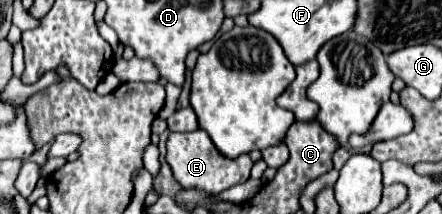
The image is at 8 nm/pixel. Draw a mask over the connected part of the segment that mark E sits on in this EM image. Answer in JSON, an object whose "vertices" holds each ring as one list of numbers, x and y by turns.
{"vertices":[[196,130,192,134,172,132,168,138,166,160,174,172,174,178,178,180,178,184,182,188,194,188,194,190,202,190,206,194,220,194,240,182,246,182,250,178,250,170,252,170,252,160,248,154,244,154,236,160,224,158,216,150,216,146,212,146,212,140,208,138,208,134,204,130]]}

